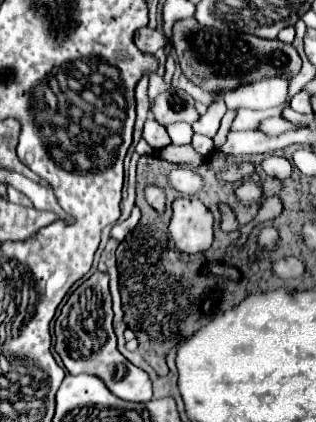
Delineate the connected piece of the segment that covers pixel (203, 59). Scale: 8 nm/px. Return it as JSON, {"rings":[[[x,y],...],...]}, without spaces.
{"rings":[[[180,19],[174,25],[172,43],[186,77],[208,93],[230,91],[238,85],[256,81],[266,75],[280,75],[284,79],[292,79],[300,71],[300,55],[294,45],[282,43],[280,39],[262,39],[236,31],[208,29],[202,27],[196,19]]]}

